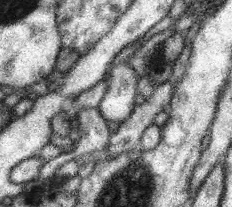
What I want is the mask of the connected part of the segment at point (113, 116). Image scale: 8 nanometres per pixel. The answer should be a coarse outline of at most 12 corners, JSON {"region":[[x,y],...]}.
{"region":[[126,61],[110,66],[96,107],[124,122],[136,106],[137,76]]}

